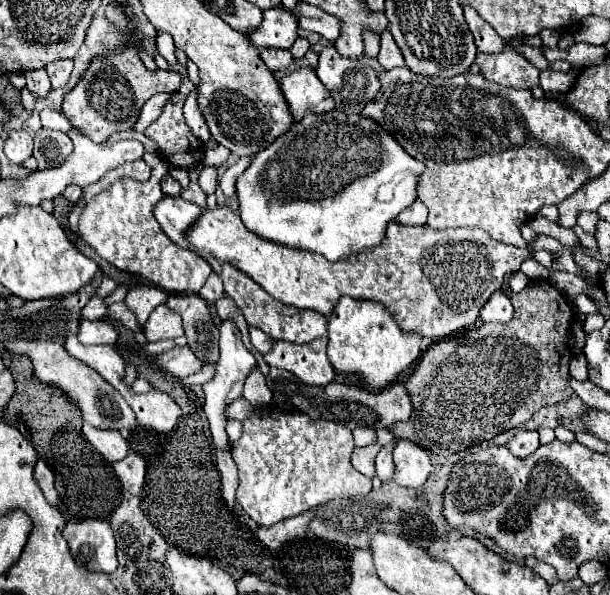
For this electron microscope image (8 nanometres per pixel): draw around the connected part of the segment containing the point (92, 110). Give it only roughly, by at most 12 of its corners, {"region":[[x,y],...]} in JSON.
{"region":[[126,48],[64,96],[72,128],[100,144],[134,128],[144,102],[180,88]]}

